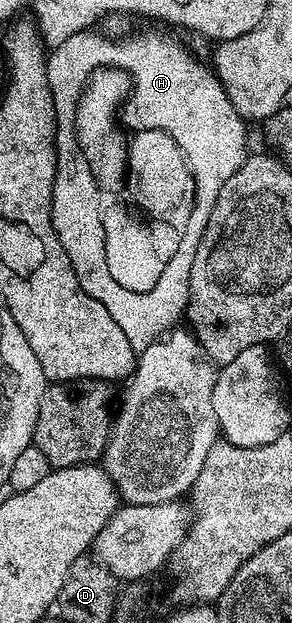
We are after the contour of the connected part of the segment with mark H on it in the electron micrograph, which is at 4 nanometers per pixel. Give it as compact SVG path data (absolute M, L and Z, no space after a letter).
M82 32L71 36L71 40L63 40L63 44L52 47L48 55L49 87L53 89L55 100L55 116L57 117L57 171L53 185L53 207L51 220L55 232L59 236L59 244L63 244L63 252L67 252L67 260L71 260L71 268L75 268L75 276L79 276L79 284L83 292L95 296L99 300L105 292L105 278L111 276L107 268L107 253L104 251L104 216L103 202L97 199L99 185L88 166L87 156L80 147L76 134L76 108L80 102L81 94L85 90L87 81L94 71L101 67L117 67L125 70L132 78L132 90L123 103L119 118L126 122L133 132L143 130L164 130L168 136L175 140L174 146L165 146L169 154L169 162L161 162L161 166L177 166L177 170L141 170L141 162L133 158L133 164L127 171L127 186L133 193L133 202L141 210L150 214L150 219L165 220L185 202L185 194L193 190L193 207L189 210L189 226L193 230L185 230L181 235L182 247L189 248L196 243L198 232L205 229L205 222L209 219L211 208L219 196L219 188L245 163L247 149L245 150L246 119L231 104L227 92L222 88L212 69L200 66L183 47L161 34L137 34L126 42L112 42L95 32Z

